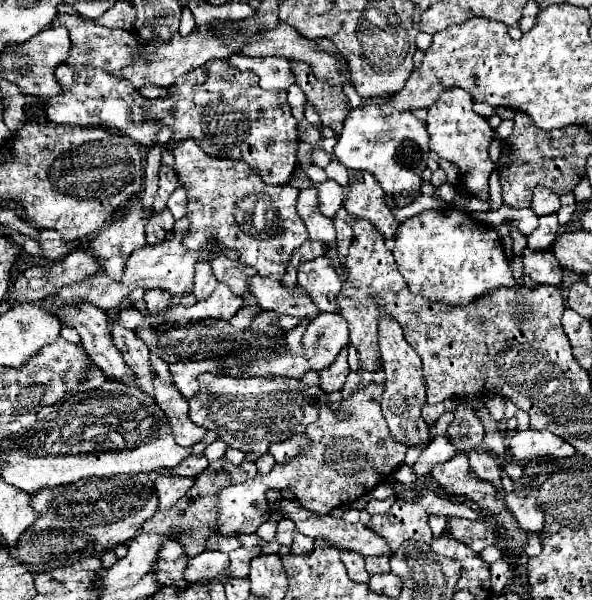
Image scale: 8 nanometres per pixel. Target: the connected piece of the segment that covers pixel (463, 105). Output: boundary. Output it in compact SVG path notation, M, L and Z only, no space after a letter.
M448 89L440 95L440 99L428 107L428 119L426 127L430 133L430 149L438 153L438 157L446 161L454 161L460 169L460 179L456 189L470 195L478 197L480 201L490 201L490 187L488 179L490 173L494 171L494 163L490 161L488 155L488 145L494 137L494 131L490 129L488 121L472 111L472 97L466 91L460 89Z

